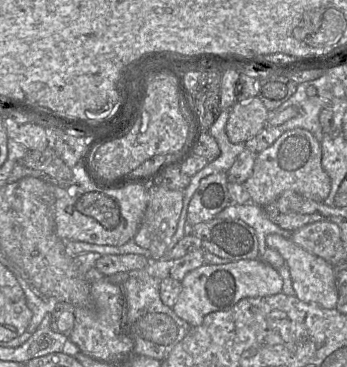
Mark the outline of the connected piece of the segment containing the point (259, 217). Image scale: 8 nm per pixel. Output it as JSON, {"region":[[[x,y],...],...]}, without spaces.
{"region":[[[230,202],[230,204],[220,212],[220,218],[240,219],[255,231],[258,240],[259,258],[263,256],[266,248],[269,248],[266,245],[266,237],[269,234],[278,234],[286,239],[290,239],[292,233],[280,228],[270,220],[263,207],[252,202],[242,205]]]}

